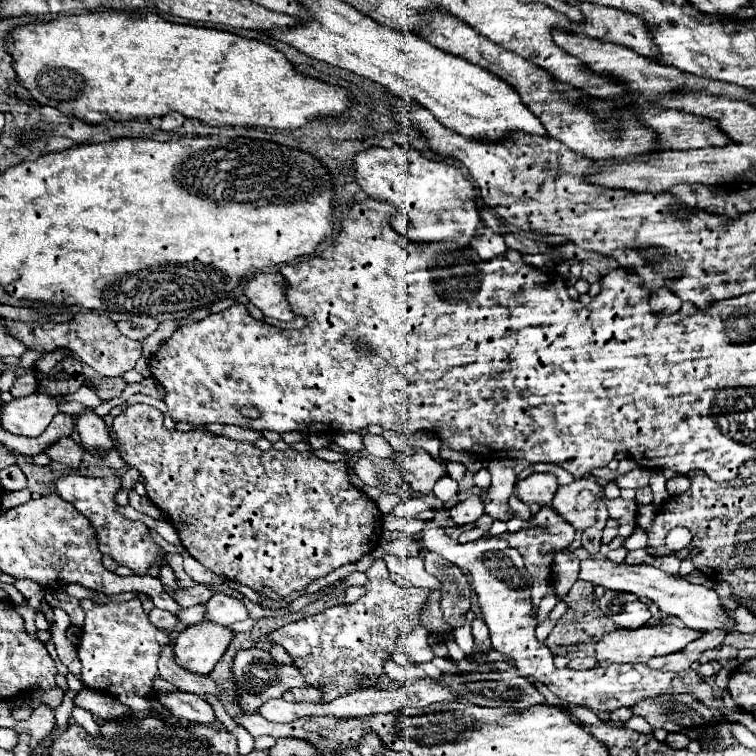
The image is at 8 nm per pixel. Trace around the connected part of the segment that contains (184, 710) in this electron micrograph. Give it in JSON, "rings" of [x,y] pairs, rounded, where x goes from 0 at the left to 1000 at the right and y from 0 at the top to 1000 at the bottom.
{"rings":[[[218,914],[218,917],[210,917],[210,927],[216,935],[224,935],[226,946],[237,951],[247,951],[276,962],[287,956],[282,935],[261,919],[242,917],[242,914]]]}

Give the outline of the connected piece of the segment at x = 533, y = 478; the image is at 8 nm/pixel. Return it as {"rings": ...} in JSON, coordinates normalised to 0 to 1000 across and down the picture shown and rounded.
{"rings":[[[705,626],[692,636],[684,636],[684,655],[692,665],[726,668],[739,639],[731,626]]]}

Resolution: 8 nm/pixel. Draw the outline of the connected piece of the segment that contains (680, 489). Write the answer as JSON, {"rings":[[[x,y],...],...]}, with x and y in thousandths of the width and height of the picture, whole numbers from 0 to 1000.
{"rings":[[[896,628],[881,638],[881,647],[886,656],[905,652],[913,644],[913,634],[907,628]]]}

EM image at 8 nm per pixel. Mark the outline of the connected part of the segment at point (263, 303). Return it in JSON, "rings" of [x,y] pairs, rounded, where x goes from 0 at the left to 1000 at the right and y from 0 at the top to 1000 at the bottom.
{"rings":[[[343,361],[329,369],[324,390],[337,406],[348,411],[348,417],[369,425],[388,425],[390,414],[385,411],[377,385],[380,372],[372,361]]]}

